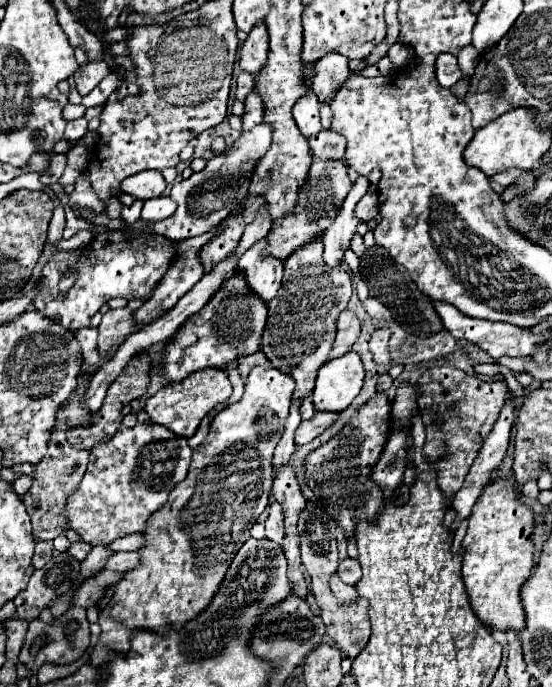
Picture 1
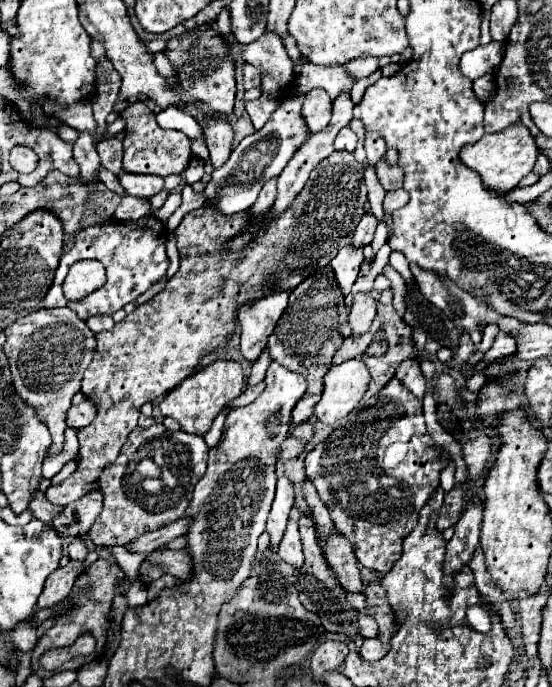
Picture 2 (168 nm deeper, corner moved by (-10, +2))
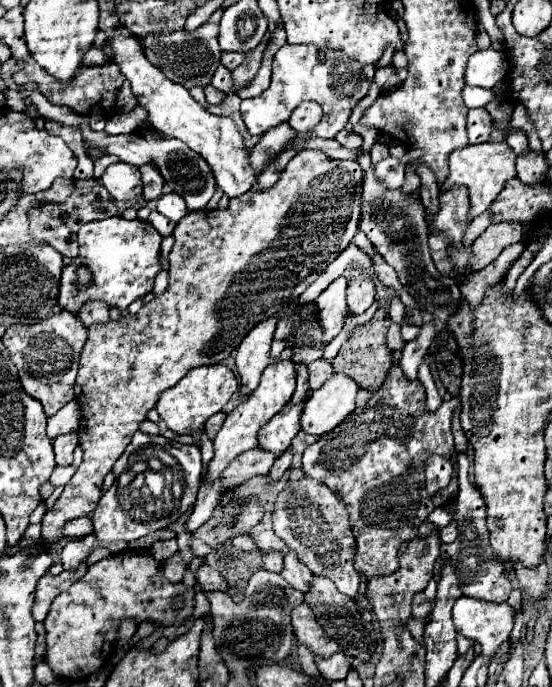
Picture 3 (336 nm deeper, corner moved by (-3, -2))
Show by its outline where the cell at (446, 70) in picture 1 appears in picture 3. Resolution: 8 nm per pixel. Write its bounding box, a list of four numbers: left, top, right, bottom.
[465,48,507,88]

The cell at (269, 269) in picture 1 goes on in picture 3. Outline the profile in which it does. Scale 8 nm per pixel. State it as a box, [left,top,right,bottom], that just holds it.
[237,318,294,396]

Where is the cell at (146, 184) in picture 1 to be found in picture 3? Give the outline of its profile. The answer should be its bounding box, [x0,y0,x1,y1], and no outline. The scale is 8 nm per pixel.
[99,162,143,202]

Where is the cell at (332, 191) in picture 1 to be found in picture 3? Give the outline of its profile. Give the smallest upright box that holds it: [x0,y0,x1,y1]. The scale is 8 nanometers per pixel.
[31,150,361,556]

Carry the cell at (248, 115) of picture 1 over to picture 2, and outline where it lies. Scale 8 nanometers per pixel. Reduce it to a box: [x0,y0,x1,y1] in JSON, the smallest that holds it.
[242,32,294,96]

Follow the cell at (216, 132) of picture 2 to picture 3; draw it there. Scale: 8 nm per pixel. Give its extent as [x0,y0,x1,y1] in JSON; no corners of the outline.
[109,26,257,198]

